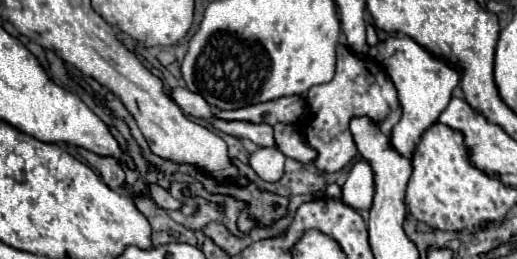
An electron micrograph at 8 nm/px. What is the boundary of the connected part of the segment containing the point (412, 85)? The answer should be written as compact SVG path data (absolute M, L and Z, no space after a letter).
M400 35L400 37L388 37L386 41L376 43L370 47L370 57L378 59L380 65L384 65L384 71L388 73L390 81L394 83L402 107L402 119L392 129L392 149L396 149L404 157L412 157L412 151L416 149L416 143L420 143L420 135L432 123L436 123L438 115L446 109L452 89L460 83L460 71L452 69L446 61L434 57L426 49L422 49L414 39Z

